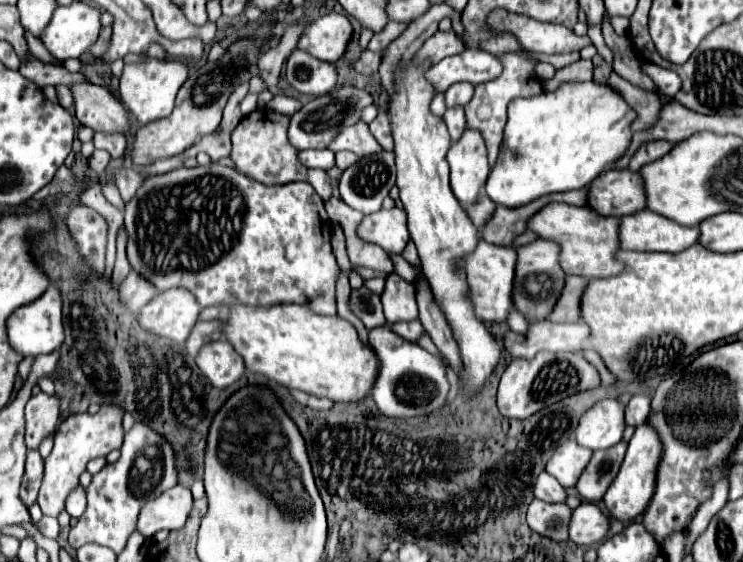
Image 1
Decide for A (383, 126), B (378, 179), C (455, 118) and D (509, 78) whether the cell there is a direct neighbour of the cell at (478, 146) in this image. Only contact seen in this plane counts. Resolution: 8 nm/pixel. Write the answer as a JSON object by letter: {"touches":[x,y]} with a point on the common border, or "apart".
{"A":"apart","B":"apart","C":{"touches":[460,135]},"D":{"touches":[484,143]}}

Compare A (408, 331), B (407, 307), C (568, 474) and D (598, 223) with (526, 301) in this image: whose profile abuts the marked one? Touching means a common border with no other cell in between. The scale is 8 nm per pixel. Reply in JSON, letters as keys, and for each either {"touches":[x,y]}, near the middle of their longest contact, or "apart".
{"A":"apart","B":"apart","C":"apart","D":{"touches":[559,252]}}

